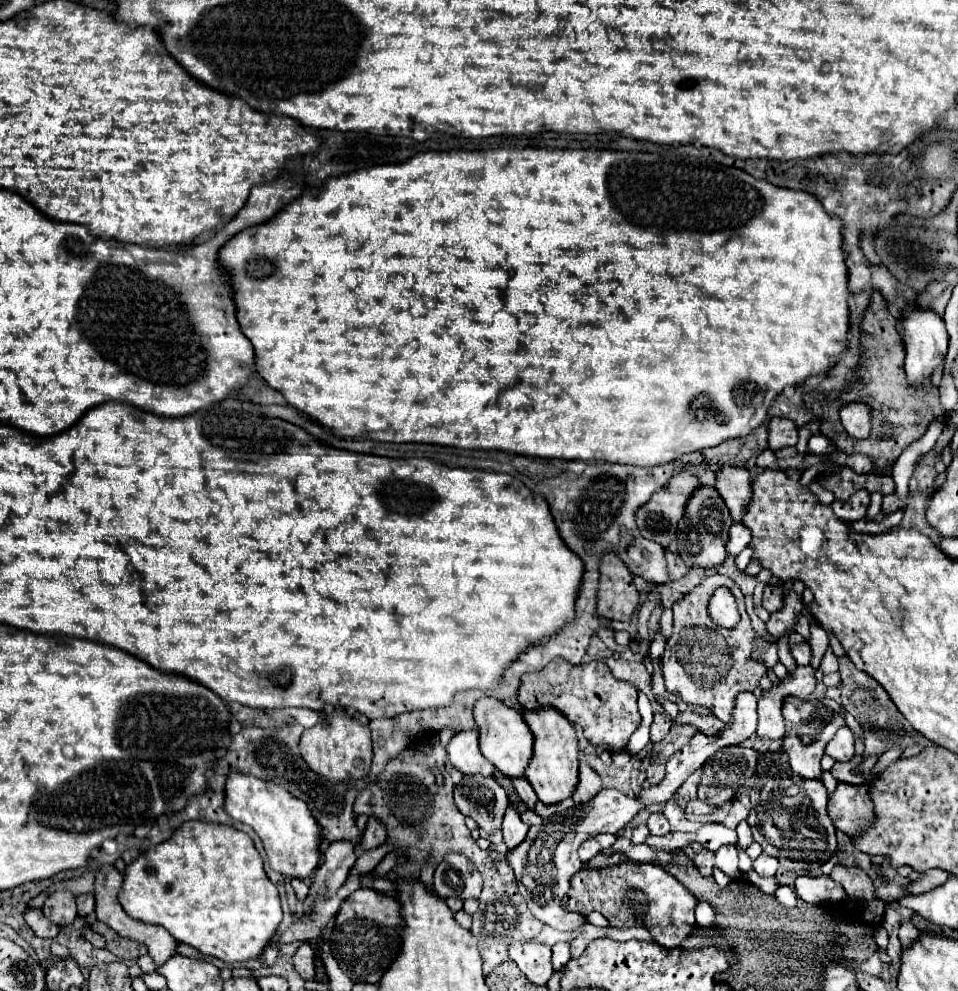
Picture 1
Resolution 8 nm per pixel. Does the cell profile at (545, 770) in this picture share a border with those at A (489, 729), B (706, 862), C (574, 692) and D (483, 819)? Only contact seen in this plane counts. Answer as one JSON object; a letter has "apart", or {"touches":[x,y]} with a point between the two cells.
{"A":{"touches":[532,740]},"B":"apart","C":{"touches":[553,707]},"D":"apart"}

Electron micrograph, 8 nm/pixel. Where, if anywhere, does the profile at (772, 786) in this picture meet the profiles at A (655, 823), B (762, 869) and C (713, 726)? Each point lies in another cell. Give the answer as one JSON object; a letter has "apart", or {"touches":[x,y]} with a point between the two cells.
{"A":"apart","B":{"touches":[773,856]},"C":"apart"}

